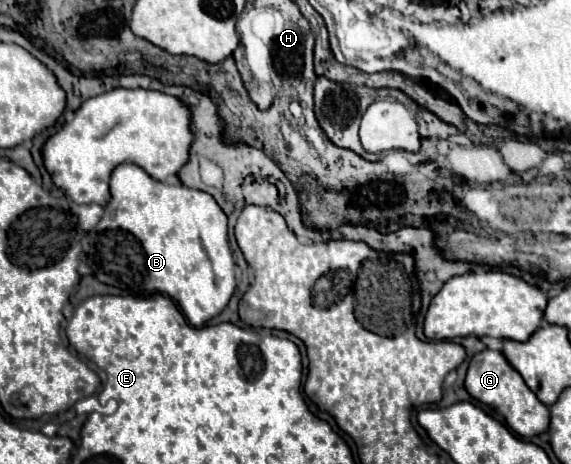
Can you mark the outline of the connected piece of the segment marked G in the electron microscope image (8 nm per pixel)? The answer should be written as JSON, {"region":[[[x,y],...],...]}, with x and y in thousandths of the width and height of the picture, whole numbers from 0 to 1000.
{"region":[[[844,754],[837,759],[820,789],[820,806],[816,806],[816,823],[813,823],[820,849],[827,858],[834,858],[844,871],[855,871],[862,879],[869,879],[879,901],[886,905],[886,914],[918,944],[939,940],[956,931],[960,909],[963,909],[963,892],[960,879],[935,853],[935,845],[918,828],[914,810],[890,784],[890,776],[879,767],[879,759],[869,754]]]}

